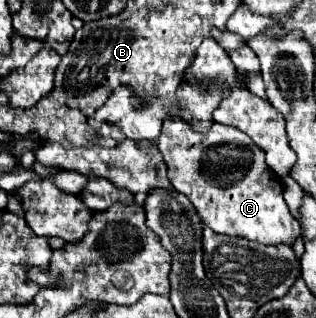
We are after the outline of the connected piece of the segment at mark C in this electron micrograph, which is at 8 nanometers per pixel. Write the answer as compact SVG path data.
M166 117L162 123L162 133L158 137L158 149L168 165L174 189L184 193L192 201L202 223L212 231L232 237L244 237L264 245L294 245L294 241L300 237L300 223L292 217L282 197L282 179L278 179L274 171L270 171L264 161L264 151L246 133L222 123L214 123L208 133L198 133L182 117Z

